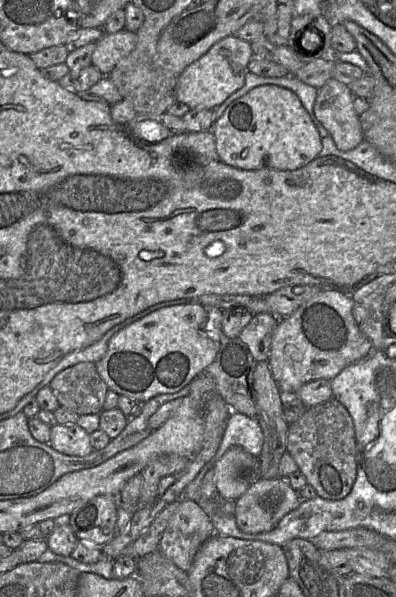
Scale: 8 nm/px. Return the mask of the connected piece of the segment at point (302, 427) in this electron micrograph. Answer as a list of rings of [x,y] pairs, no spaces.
[[[332,397],[323,403],[307,408],[298,420],[289,424],[287,451],[305,475],[307,482],[314,487],[320,497],[339,500],[351,492],[357,477],[355,427],[349,411],[336,398]]]

